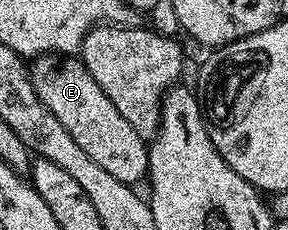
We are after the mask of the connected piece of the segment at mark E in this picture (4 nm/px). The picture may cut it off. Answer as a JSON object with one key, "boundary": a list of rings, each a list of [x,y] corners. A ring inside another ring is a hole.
{"boundary":[[[56,51],[45,52],[35,58],[30,65],[32,86],[34,91],[38,91],[38,99],[46,103],[46,107],[55,115],[58,123],[62,123],[62,127],[70,131],[70,139],[74,139],[74,143],[78,143],[78,147],[82,147],[82,151],[86,151],[86,155],[90,155],[90,159],[98,163],[98,167],[106,167],[106,171],[110,171],[114,179],[127,185],[135,186],[136,181],[143,182],[148,171],[148,145],[145,138],[140,137],[138,131],[134,131],[134,127],[126,123],[126,119],[122,119],[118,107],[114,107],[114,103],[106,99],[106,91],[102,91],[102,87],[94,83],[94,75],[90,75],[83,61],[75,56],[72,56],[73,58],[59,57],[58,54],[52,52]]]}

